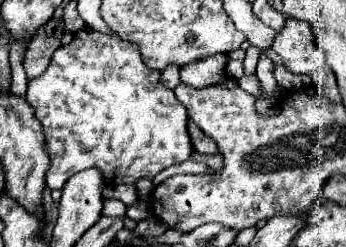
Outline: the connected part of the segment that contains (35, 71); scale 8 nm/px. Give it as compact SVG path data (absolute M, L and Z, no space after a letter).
M47 22L37 30L37 34L33 36L33 40L25 52L25 58L23 58L27 80L33 80L47 70L51 54L59 48L61 36L63 36L61 22Z

